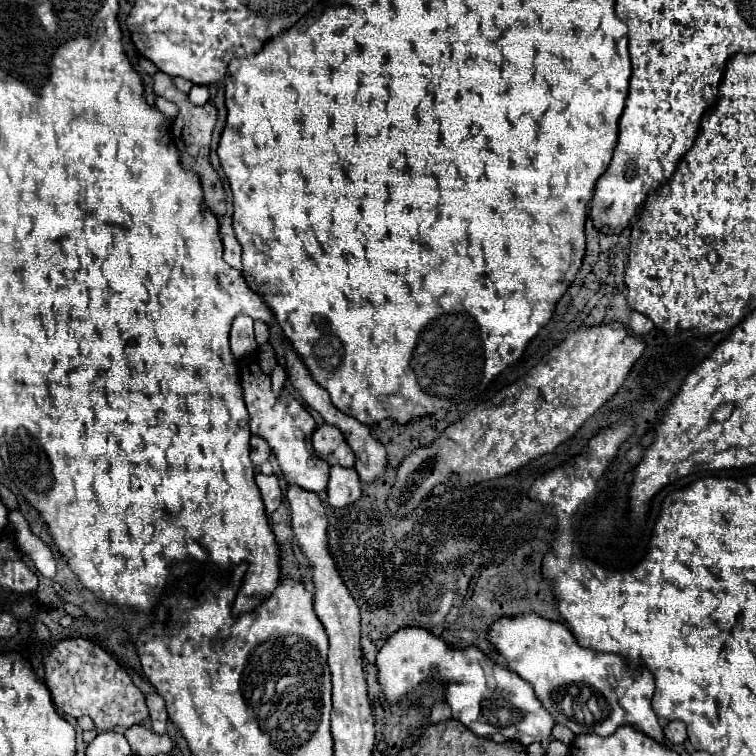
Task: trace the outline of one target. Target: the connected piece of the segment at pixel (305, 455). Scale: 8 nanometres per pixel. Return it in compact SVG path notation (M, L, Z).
M255 356L241 360L239 366L241 366L243 396L245 396L249 416L251 416L251 422L249 422L251 434L259 434L259 436L267 438L267 442L269 442L271 450L275 452L277 462L279 462L289 484L297 484L305 490L311 490L315 494L325 496L331 466L313 452L311 434L317 428L313 416L289 392L283 390L281 396L275 396L271 392L271 378L257 366Z

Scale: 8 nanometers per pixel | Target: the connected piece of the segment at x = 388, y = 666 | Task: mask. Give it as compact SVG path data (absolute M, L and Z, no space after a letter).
M407 626L393 632L377 652L377 682L387 702L399 702L411 694L419 684L441 678L445 680L445 702L451 708L451 716L463 722L477 736L503 734L507 740L517 740L525 746L533 742L547 742L551 736L551 716L535 698L531 684L523 682L515 672L499 666L479 648L453 648L443 638L425 628Z

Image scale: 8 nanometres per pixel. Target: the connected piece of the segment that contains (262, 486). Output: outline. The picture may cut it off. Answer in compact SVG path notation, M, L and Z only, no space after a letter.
M257 472L257 478L255 478L255 480L257 480L257 486L259 486L259 490L261 490L261 496L263 496L267 514L273 514L273 512L281 506L281 502L283 502L283 490L281 490L281 486L279 486L277 476L275 476L275 474L265 476L265 474Z

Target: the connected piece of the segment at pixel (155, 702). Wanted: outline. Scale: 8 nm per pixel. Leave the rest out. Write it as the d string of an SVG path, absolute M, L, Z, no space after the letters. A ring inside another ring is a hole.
M157 694L147 696L147 708L149 709L153 732L155 734L163 734L165 726L167 726L167 712L165 712L163 698L157 696Z

